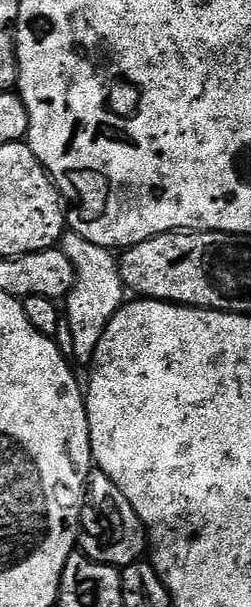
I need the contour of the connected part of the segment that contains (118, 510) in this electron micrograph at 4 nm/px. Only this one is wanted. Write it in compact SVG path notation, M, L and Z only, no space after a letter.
M90 471L85 485L85 502L81 504L81 525L79 547L96 563L106 563L109 567L123 568L138 562L147 551L147 532L139 521L131 501L119 493L119 485L111 481L101 471Z

